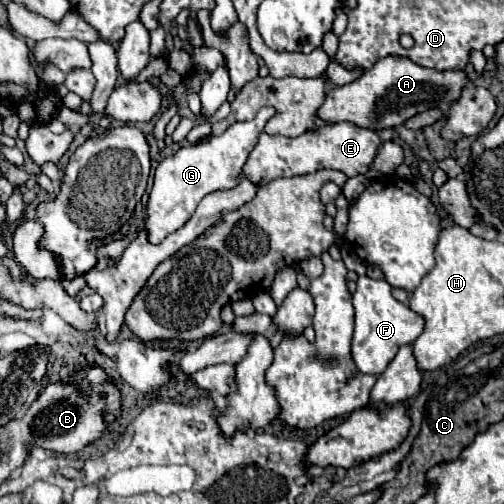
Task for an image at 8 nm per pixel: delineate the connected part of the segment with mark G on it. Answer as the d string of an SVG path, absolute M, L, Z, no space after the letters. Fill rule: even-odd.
M266 106L256 114L256 118L252 118L248 122L236 122L220 136L208 136L196 144L180 146L176 152L166 156L156 168L154 184L152 184L146 208L142 212L142 218L130 226L126 236L118 238L118 240L110 240L94 250L96 268L98 270L114 268L118 264L124 248L138 236L138 232L146 230L148 240L152 244L160 244L168 234L176 232L178 228L182 228L188 222L188 218L194 214L198 202L206 194L216 192L216 190L232 190L242 178L242 168L244 168L250 152L254 150L254 144L258 142L258 134L264 130L266 122L274 116L276 116L276 110Z

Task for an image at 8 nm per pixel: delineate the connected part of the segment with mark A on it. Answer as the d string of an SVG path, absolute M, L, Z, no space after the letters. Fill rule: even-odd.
M386 56L378 60L372 70L366 70L358 80L328 90L324 104L318 110L318 118L336 124L352 122L362 128L382 130L404 124L408 118L436 108L442 102L452 104L462 94L462 88L468 84L464 70L446 70L438 72L434 68L422 68L406 56Z

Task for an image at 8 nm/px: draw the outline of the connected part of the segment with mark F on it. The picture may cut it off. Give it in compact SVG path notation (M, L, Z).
M358 276L356 292L352 296L352 306L356 314L354 336L352 336L352 356L360 372L382 374L390 360L396 356L402 344L412 344L424 330L424 318L410 310L408 304L398 302L392 296L392 288L386 280L372 280L368 276Z

